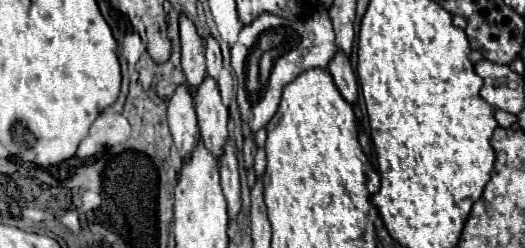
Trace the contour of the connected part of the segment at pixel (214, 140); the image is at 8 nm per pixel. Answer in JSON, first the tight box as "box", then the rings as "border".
{"box":[195,78,229,158],"border":[[[207,78],[199,86],[197,96],[195,96],[195,110],[197,110],[199,134],[201,134],[205,148],[209,148],[209,152],[215,158],[221,158],[223,148],[229,140],[229,130],[227,130],[229,114],[221,102],[219,88],[217,88],[215,80]]]}

